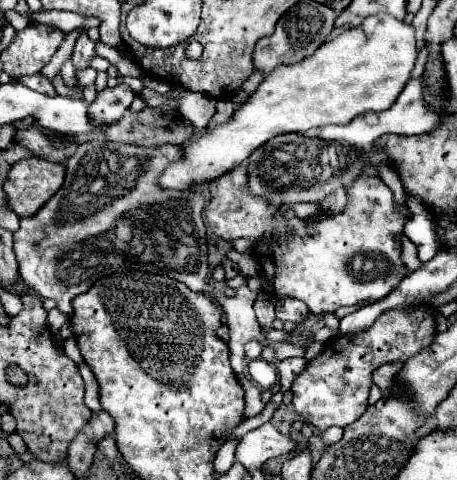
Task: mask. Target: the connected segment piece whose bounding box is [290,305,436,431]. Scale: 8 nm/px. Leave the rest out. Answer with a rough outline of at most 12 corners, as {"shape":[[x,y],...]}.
{"shape":[[430,305],[386,311],[364,335],[328,339],[292,381],[320,431],[368,407],[372,371],[436,333]]}

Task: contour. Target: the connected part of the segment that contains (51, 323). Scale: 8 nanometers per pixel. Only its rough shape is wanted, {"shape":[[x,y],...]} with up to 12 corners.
{"shape":[[54,307],[48,311],[48,329],[52,333],[68,321],[68,317]]}

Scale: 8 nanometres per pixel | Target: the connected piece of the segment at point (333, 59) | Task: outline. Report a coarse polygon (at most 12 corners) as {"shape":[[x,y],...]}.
{"shape":[[380,13],[268,73],[162,187],[192,187],[280,133],[386,111],[418,57]]}

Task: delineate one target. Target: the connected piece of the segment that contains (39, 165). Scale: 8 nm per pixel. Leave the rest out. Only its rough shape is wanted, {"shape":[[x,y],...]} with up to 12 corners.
{"shape":[[42,157],[12,165],[4,191],[18,217],[36,213],[66,167]]}

